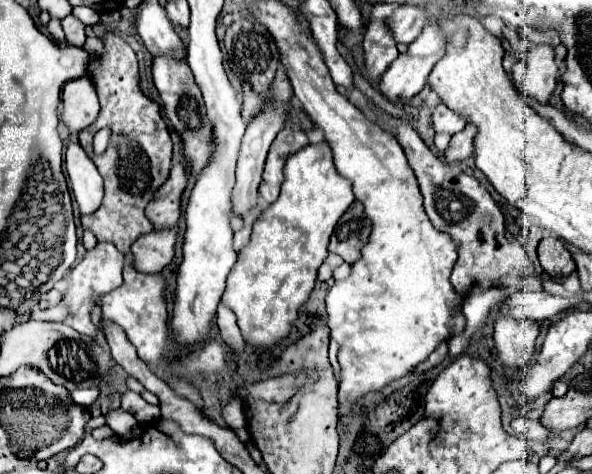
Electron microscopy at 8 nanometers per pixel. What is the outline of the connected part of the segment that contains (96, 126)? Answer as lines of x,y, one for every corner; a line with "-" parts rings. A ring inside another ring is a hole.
109,32
103,38
105,52
99,58
101,64
91,76
95,82
101,112
97,120
79,132
79,144
87,156
95,162
99,174
105,180
105,198
99,210
91,216
81,216
81,224
85,230
91,230
99,242
113,242
119,252
131,256
131,244
139,238
139,234
151,232
153,224
145,218
145,206
153,200
155,192
165,184
171,170
171,136
167,124
161,116
161,106
149,100
141,90
137,56
131,46
117,34
-
101,128
111,128
111,144
103,156
93,154
93,134
-
125,150
139,150
141,154
125,154

